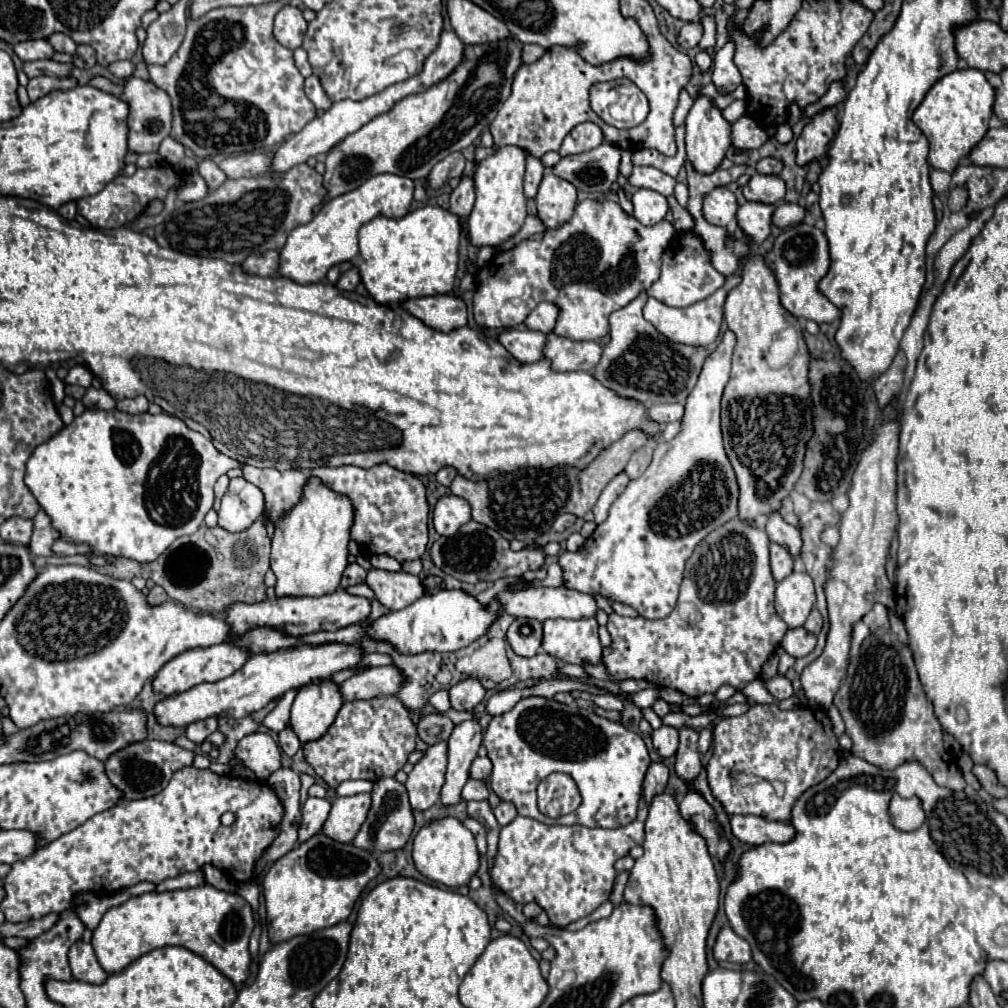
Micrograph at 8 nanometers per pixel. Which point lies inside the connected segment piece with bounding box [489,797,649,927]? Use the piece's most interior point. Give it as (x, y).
(569, 870)

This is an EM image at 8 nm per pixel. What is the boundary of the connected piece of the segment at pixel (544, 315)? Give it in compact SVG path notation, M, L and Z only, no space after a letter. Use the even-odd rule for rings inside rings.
M539 303L529 317L525 319L525 325L533 331L541 331L541 333L549 333L559 317L559 307L555 303Z

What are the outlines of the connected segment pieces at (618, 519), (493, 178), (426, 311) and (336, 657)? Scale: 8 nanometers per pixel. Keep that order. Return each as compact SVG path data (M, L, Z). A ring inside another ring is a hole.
M727 329L721 337L721 343L705 359L697 385L685 399L685 415L681 419L681 431L677 433L677 437L669 443L657 443L651 465L639 479L629 481L625 491L611 505L609 517L601 525L597 525L595 533L585 541L585 545L575 553L565 551L559 557L565 587L589 595L601 593L607 599L633 607L641 617L647 619L663 619L665 615L669 615L669 611L673 611L679 595L679 583L683 579L685 561L693 553L693 547L697 547L697 543L701 543L701 539L709 531L737 517L739 487L733 467L725 455L719 427L719 403L729 381L733 347L735 333Z
M515 145L497 149L495 155L491 155L489 159L477 165L477 171L475 171L477 199L467 219L471 245L499 247L523 227L523 221L527 217L525 195L523 195L523 175L525 175L525 151Z
M433 295L405 299L401 305L425 325L437 331L451 331L453 327L467 325L467 307L455 295Z
M301 643L273 653L255 653L231 677L221 679L217 683L203 683L175 697L167 697L165 701L155 705L153 713L161 725L173 725L173 727L185 727L199 719L227 715L229 711L233 711L235 719L241 719L253 711L263 709L269 701L281 697L289 689L297 689L313 679L327 679L341 669L355 667L361 659L363 649L357 643L321 643L321 645Z

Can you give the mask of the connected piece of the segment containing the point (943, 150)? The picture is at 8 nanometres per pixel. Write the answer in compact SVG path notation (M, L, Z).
M957 69L941 77L925 95L921 105L913 113L913 123L923 131L929 141L929 165L953 171L959 159L967 157L969 151L983 139L989 129L993 115L995 89L989 85L979 69Z

